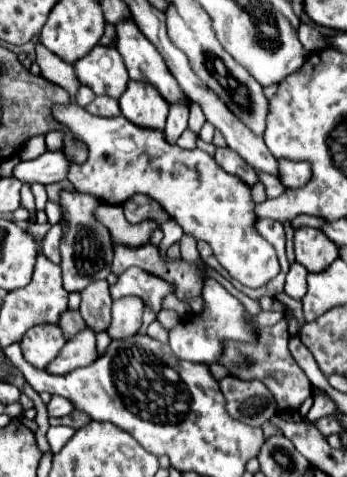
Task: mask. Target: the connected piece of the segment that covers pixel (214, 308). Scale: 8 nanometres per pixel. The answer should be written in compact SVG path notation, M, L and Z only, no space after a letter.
M207 279L203 287L203 299L205 299L205 309L201 315L193 319L183 319L173 331L169 331L169 347L171 351L191 363L213 363L221 357L223 351L223 341L225 339L237 339L237 341L255 341L253 329L245 323L245 307L241 305L239 299L235 299L223 285L219 285L215 279Z

